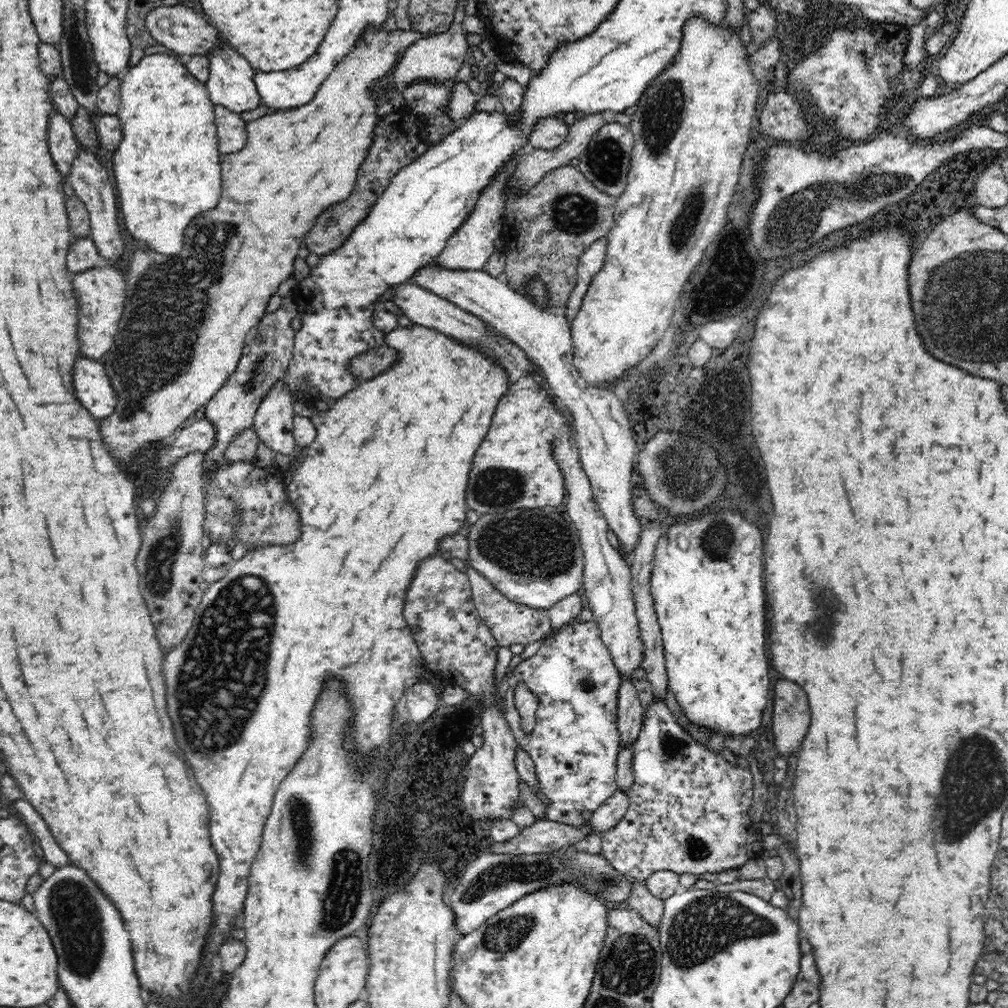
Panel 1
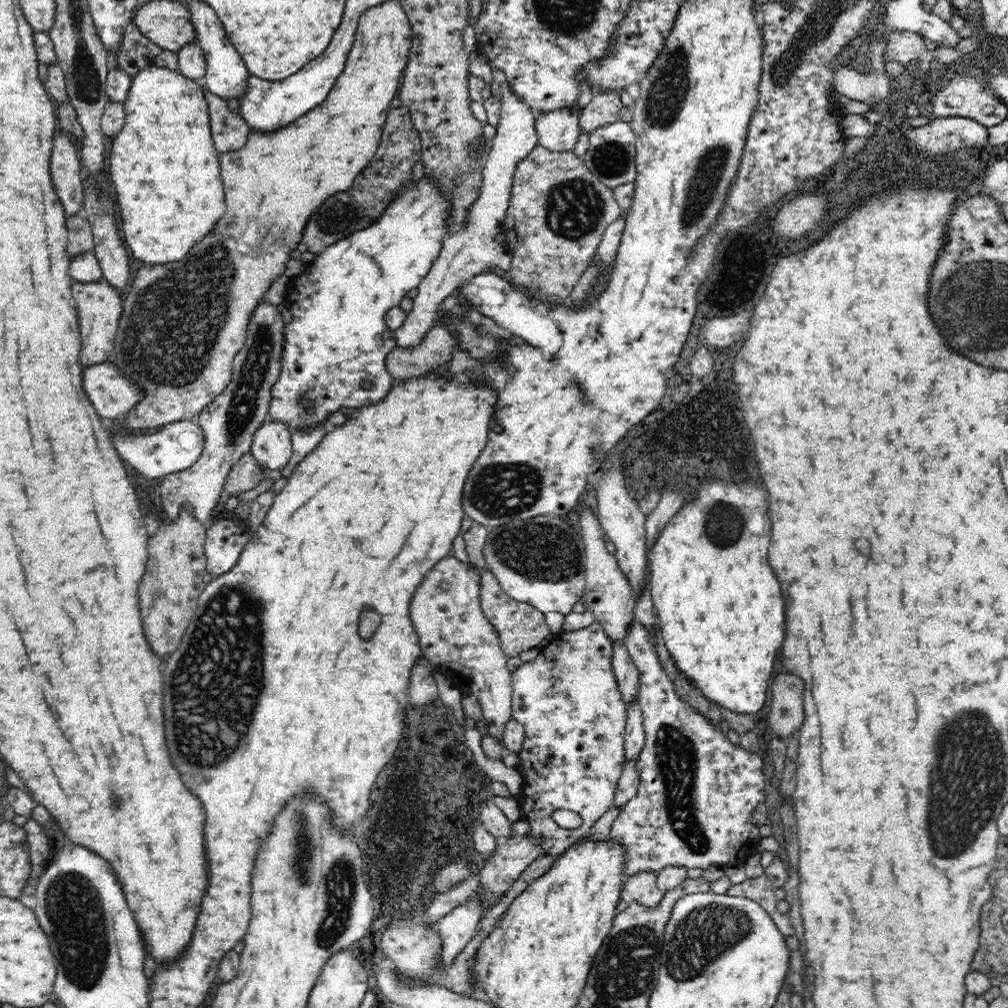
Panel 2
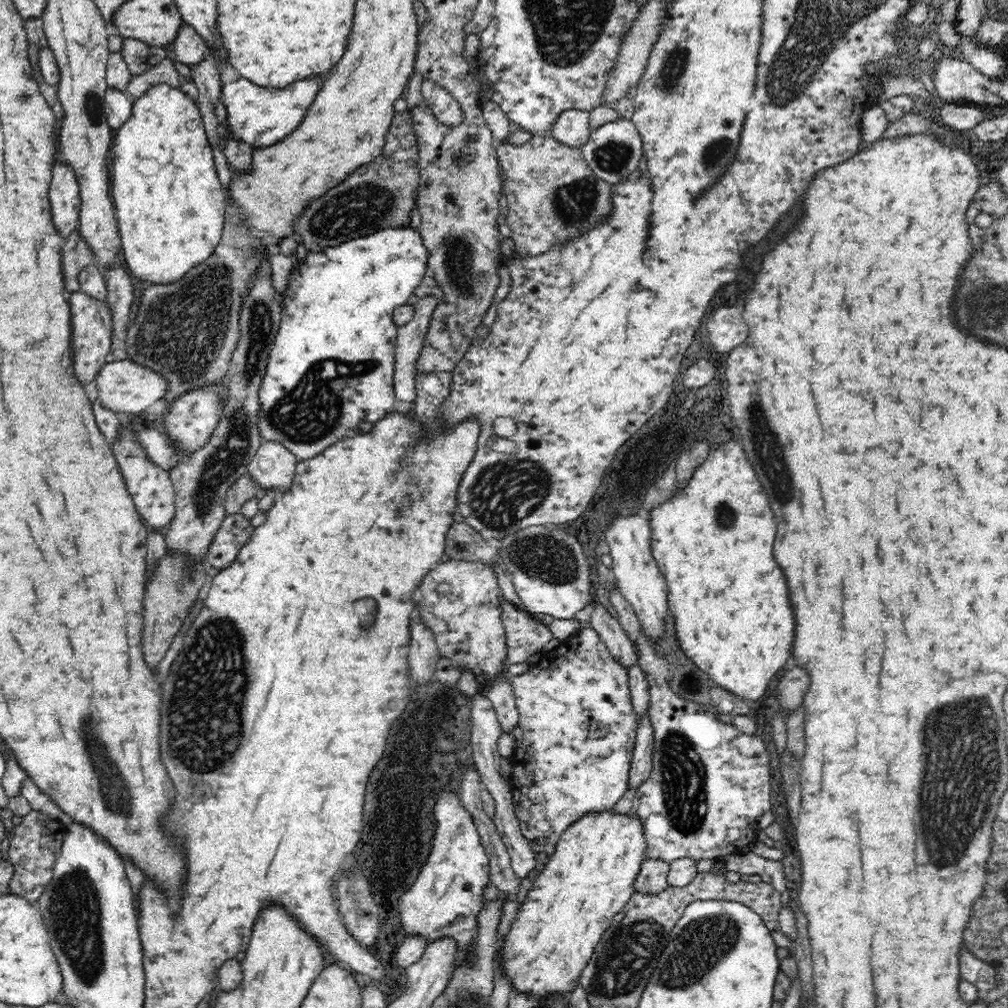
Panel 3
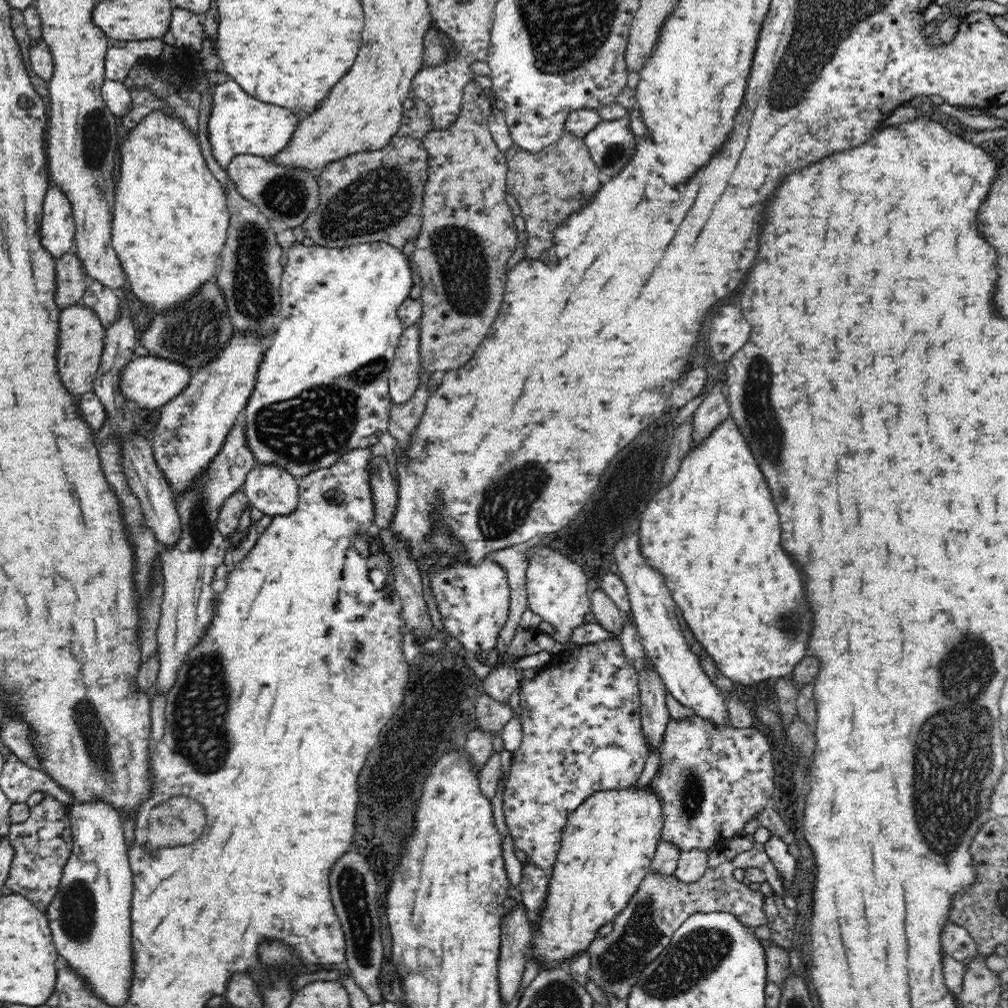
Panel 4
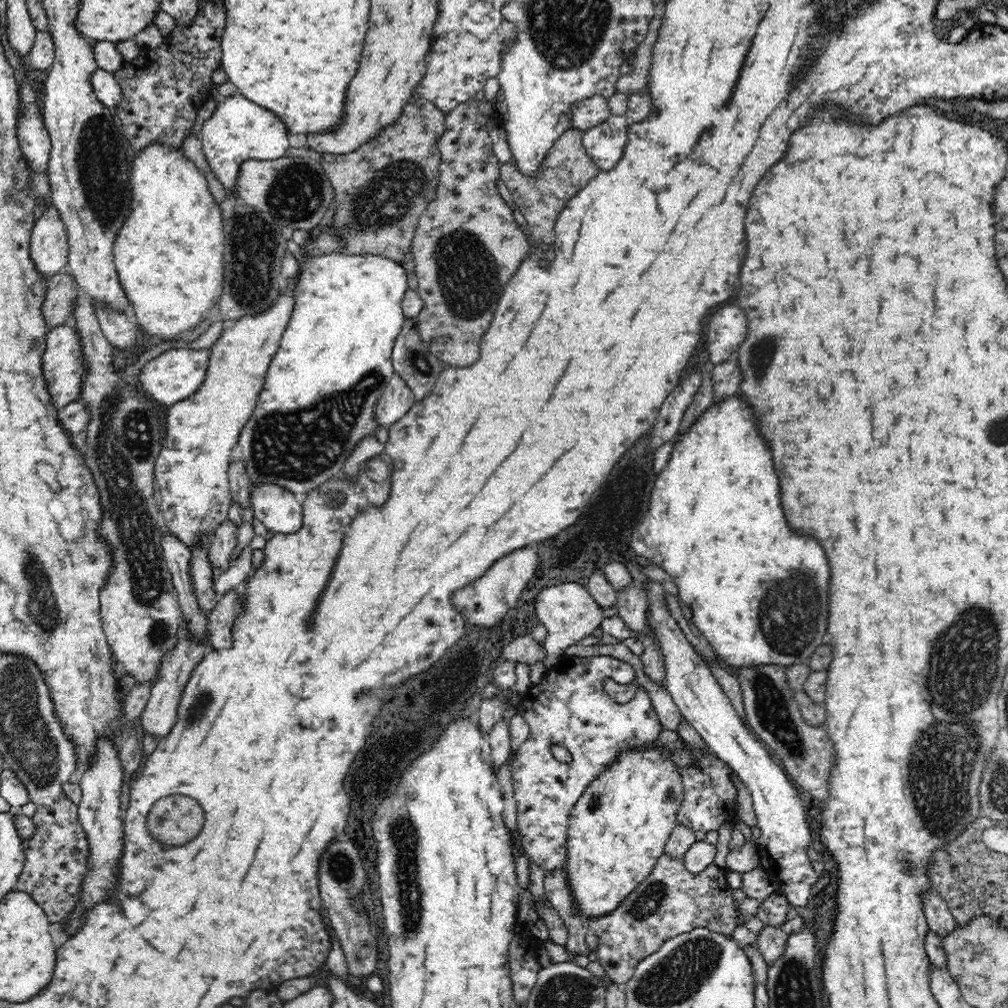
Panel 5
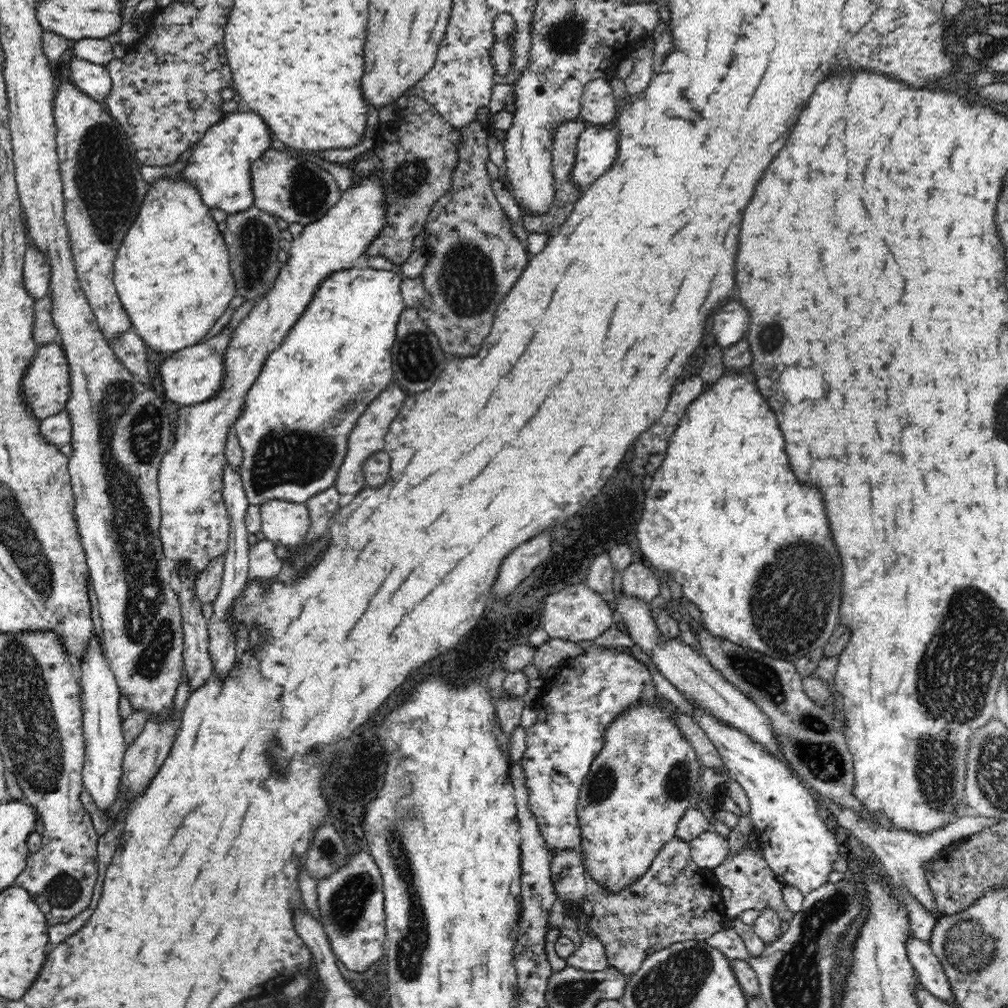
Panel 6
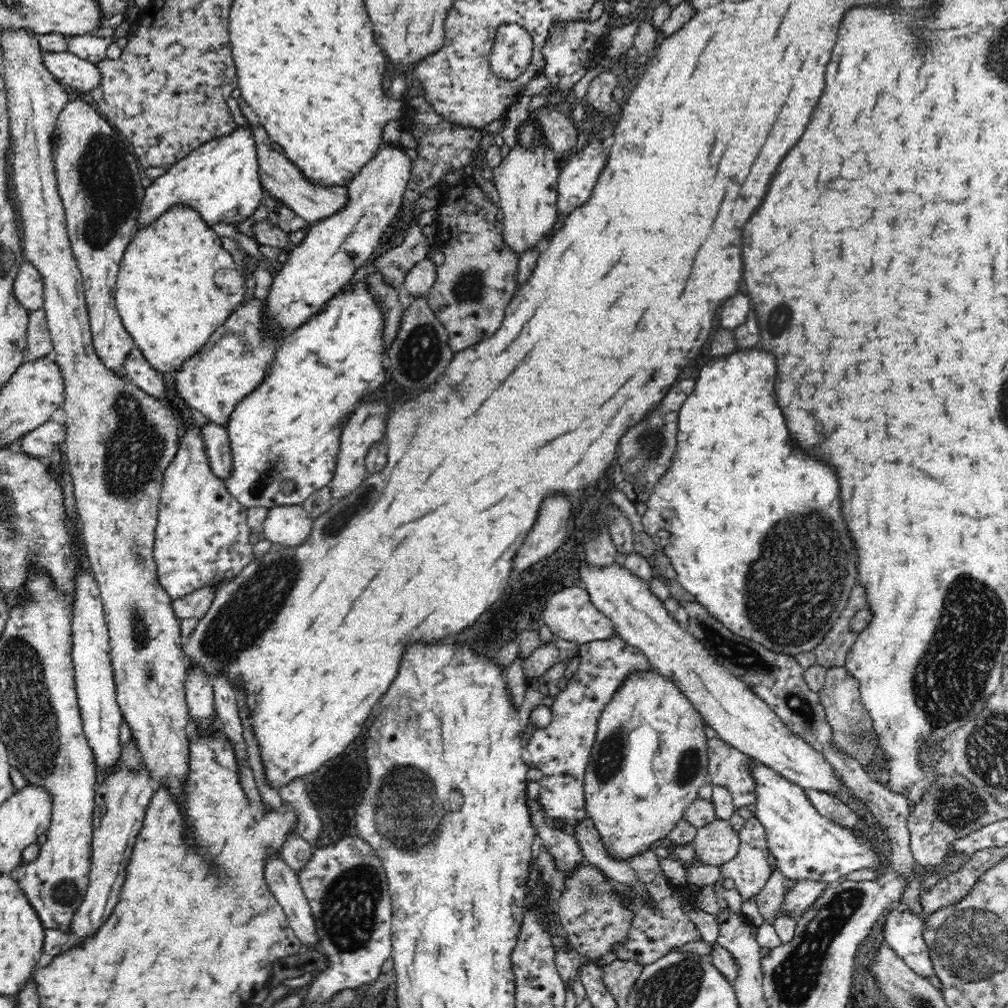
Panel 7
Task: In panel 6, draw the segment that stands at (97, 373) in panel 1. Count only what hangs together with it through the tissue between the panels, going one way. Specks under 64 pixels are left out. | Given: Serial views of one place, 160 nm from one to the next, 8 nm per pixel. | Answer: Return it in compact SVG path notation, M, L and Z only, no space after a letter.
M224 327L209 340L182 348L182 350L178 350L178 352L174 352L174 354L164 358L164 362L160 365L159 373L165 396L181 406L192 406L214 398L216 392L222 386L224 352L226 352L226 346L228 346L228 342L232 338L232 332L232 329Z

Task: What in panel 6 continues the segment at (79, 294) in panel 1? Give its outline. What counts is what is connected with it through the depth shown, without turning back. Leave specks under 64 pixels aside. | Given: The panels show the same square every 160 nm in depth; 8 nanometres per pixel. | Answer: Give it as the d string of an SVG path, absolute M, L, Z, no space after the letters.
M52 342L39 347L31 364L27 366L21 384L21 394L32 415L42 421L65 409L71 393L70 384L69 364L65 352L61 343Z

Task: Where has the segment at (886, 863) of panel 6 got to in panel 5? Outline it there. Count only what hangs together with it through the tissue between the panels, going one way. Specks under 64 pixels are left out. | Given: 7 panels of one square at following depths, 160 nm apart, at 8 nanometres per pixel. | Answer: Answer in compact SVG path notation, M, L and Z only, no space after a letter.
M935 890L924 892L922 902L929 930L934 931L938 938L944 938L951 930L958 926L946 901Z

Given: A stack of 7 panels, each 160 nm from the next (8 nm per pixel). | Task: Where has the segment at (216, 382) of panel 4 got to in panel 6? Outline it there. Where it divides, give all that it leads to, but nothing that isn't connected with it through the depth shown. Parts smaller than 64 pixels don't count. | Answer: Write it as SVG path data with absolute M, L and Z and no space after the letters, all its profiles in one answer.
M374 174L374 176L370 176L370 178L364 178L362 182L358 182L358 184L353 184L350 188L346 189L341 194L341 200L332 208L329 208L328 212L326 212L326 216L322 216L322 218L316 220L316 222L311 222L305 226L305 229L300 233L299 236L294 237L293 241L291 242L292 246L289 249L289 256L285 264L281 265L280 267L280 274L278 274L276 278L276 282L274 282L274 286L268 290L268 292L260 299L258 302L252 307L248 315L243 318L238 327L234 329L232 332L232 338L230 338L230 342L228 342L228 346L226 346L226 352L224 352L224 378L222 378L222 386L220 386L220 390L216 392L216 396L214 398L210 398L210 400L206 400L206 402L200 402L200 404L194 404L192 406L181 406L180 410L178 411L178 426L176 429L176 440L172 445L172 448L168 449L168 452L162 456L162 460L160 462L160 466L158 468L158 484L159 484L159 499L161 504L161 523L159 528L159 537L161 543L163 544L163 551L166 555L166 558L171 560L174 563L174 568L176 568L176 572L178 572L178 568L185 564L187 568L191 568L191 571L196 574L200 574L200 572L204 572L204 568L210 564L210 560L214 560L214 558L218 558L218 556L225 556L225 553L228 552L228 532L230 531L230 517L228 517L228 509L226 508L224 499L223 499L223 468L227 462L227 458L225 455L225 446L226 446L226 439L229 428L233 426L233 424L240 418L240 414L242 414L241 410L244 406L245 396L247 395L248 390L251 389L252 383L258 378L258 375L261 373L262 367L266 362L269 354L272 354L273 350L276 350L281 344L285 336L290 332L290 329L296 322L298 322L298 318L304 314L304 310L308 308L308 304L312 302L312 298L314 298L314 294L316 294L316 290L320 287L332 274L340 273L344 270L351 270L350 268L354 268L354 262L368 250L368 246L378 238L378 234L384 230L384 226L386 226L386 218L387 218L387 200L386 195L384 195L384 187L381 184L381 176L379 174Z

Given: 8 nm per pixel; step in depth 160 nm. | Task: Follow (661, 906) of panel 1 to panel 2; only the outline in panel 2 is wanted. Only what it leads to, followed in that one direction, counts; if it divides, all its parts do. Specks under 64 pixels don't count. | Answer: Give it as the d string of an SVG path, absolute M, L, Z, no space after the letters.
M639 872L624 879L623 888L640 905L644 907L655 907L662 901L665 892L658 887L655 872Z

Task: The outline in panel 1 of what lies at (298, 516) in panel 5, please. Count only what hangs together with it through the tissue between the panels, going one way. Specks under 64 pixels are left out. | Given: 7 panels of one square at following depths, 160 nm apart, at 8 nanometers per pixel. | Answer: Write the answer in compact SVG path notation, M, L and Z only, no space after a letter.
M280 378L256 410L253 429L259 441L278 454L290 455L297 451L293 437L295 412L292 404L290 391Z

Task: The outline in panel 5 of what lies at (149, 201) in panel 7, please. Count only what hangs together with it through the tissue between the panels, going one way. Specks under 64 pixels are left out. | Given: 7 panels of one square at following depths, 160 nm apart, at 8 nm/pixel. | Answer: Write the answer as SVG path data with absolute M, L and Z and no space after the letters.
M237 93L231 97L226 97L220 101L213 115L205 120L202 125L202 151L204 159L208 162L208 167L212 171L212 175L222 183L227 194L236 192L236 184L240 173L240 166L246 160L277 160L288 156L289 142L288 132L284 123L276 114L258 106L255 102L248 100L244 95Z

